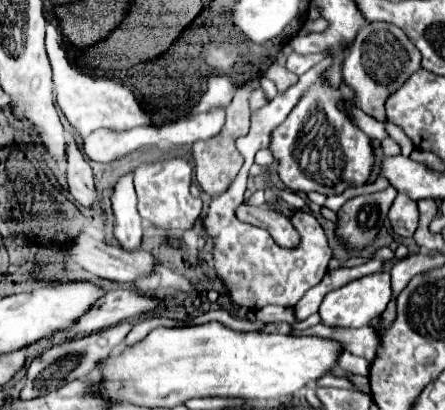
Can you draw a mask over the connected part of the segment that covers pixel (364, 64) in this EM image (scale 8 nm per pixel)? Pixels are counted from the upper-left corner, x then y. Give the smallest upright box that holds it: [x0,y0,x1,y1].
[343,23,421,121]

